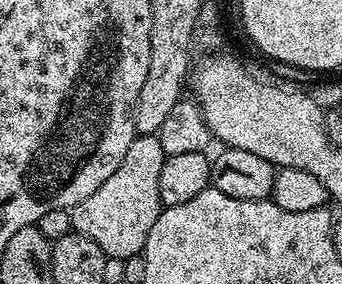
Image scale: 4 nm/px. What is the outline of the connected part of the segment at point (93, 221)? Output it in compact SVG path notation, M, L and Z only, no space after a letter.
M135 135L132 146L128 146L128 154L124 154L124 162L116 166L112 178L108 178L100 190L88 194L84 202L69 209L71 229L84 234L84 238L92 238L92 242L96 242L96 246L100 246L111 261L123 262L141 253L148 242L148 230L152 230L152 225L163 210L160 202L160 169L166 157L157 135Z

